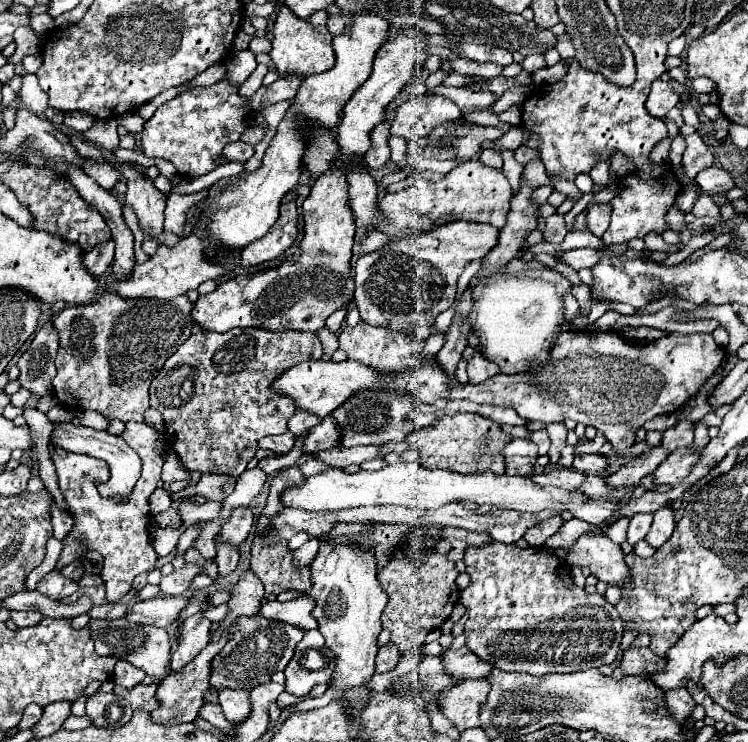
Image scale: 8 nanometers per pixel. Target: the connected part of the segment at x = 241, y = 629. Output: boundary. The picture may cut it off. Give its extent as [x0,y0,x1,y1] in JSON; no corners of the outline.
[209,615,305,689]

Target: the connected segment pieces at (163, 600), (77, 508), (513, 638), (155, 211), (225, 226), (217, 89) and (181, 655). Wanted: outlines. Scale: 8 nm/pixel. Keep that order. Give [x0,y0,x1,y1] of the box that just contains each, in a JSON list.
[[127,597,191,629],[53,422,165,601],[461,543,623,675],[113,161,167,237],[207,15,389,251],[141,79,247,177],[171,613,211,673]]

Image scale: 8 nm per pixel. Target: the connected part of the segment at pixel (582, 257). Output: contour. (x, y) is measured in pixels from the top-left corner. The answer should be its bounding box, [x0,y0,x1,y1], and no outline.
[557,249,603,271]

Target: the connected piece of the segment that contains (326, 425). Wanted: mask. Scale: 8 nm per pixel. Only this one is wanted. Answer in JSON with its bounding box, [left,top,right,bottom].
[305,415,341,453]

